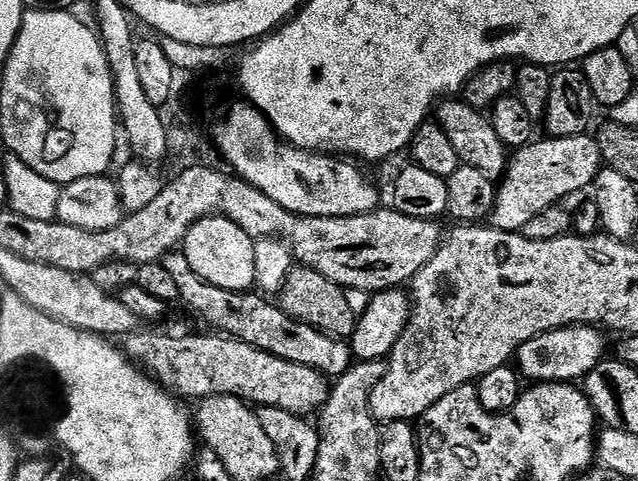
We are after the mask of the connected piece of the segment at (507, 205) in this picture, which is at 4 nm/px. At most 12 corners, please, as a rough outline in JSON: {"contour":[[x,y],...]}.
{"contour":[[542,137],[510,157],[491,215],[524,231],[590,189],[596,137]]}

